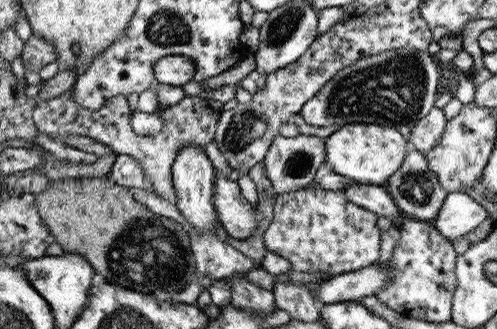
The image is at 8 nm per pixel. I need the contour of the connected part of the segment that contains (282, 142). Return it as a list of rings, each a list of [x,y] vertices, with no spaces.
[[[299,134],[295,137],[277,137],[264,158],[265,173],[277,194],[295,192],[311,184],[321,164],[325,162],[325,139],[315,135]]]

